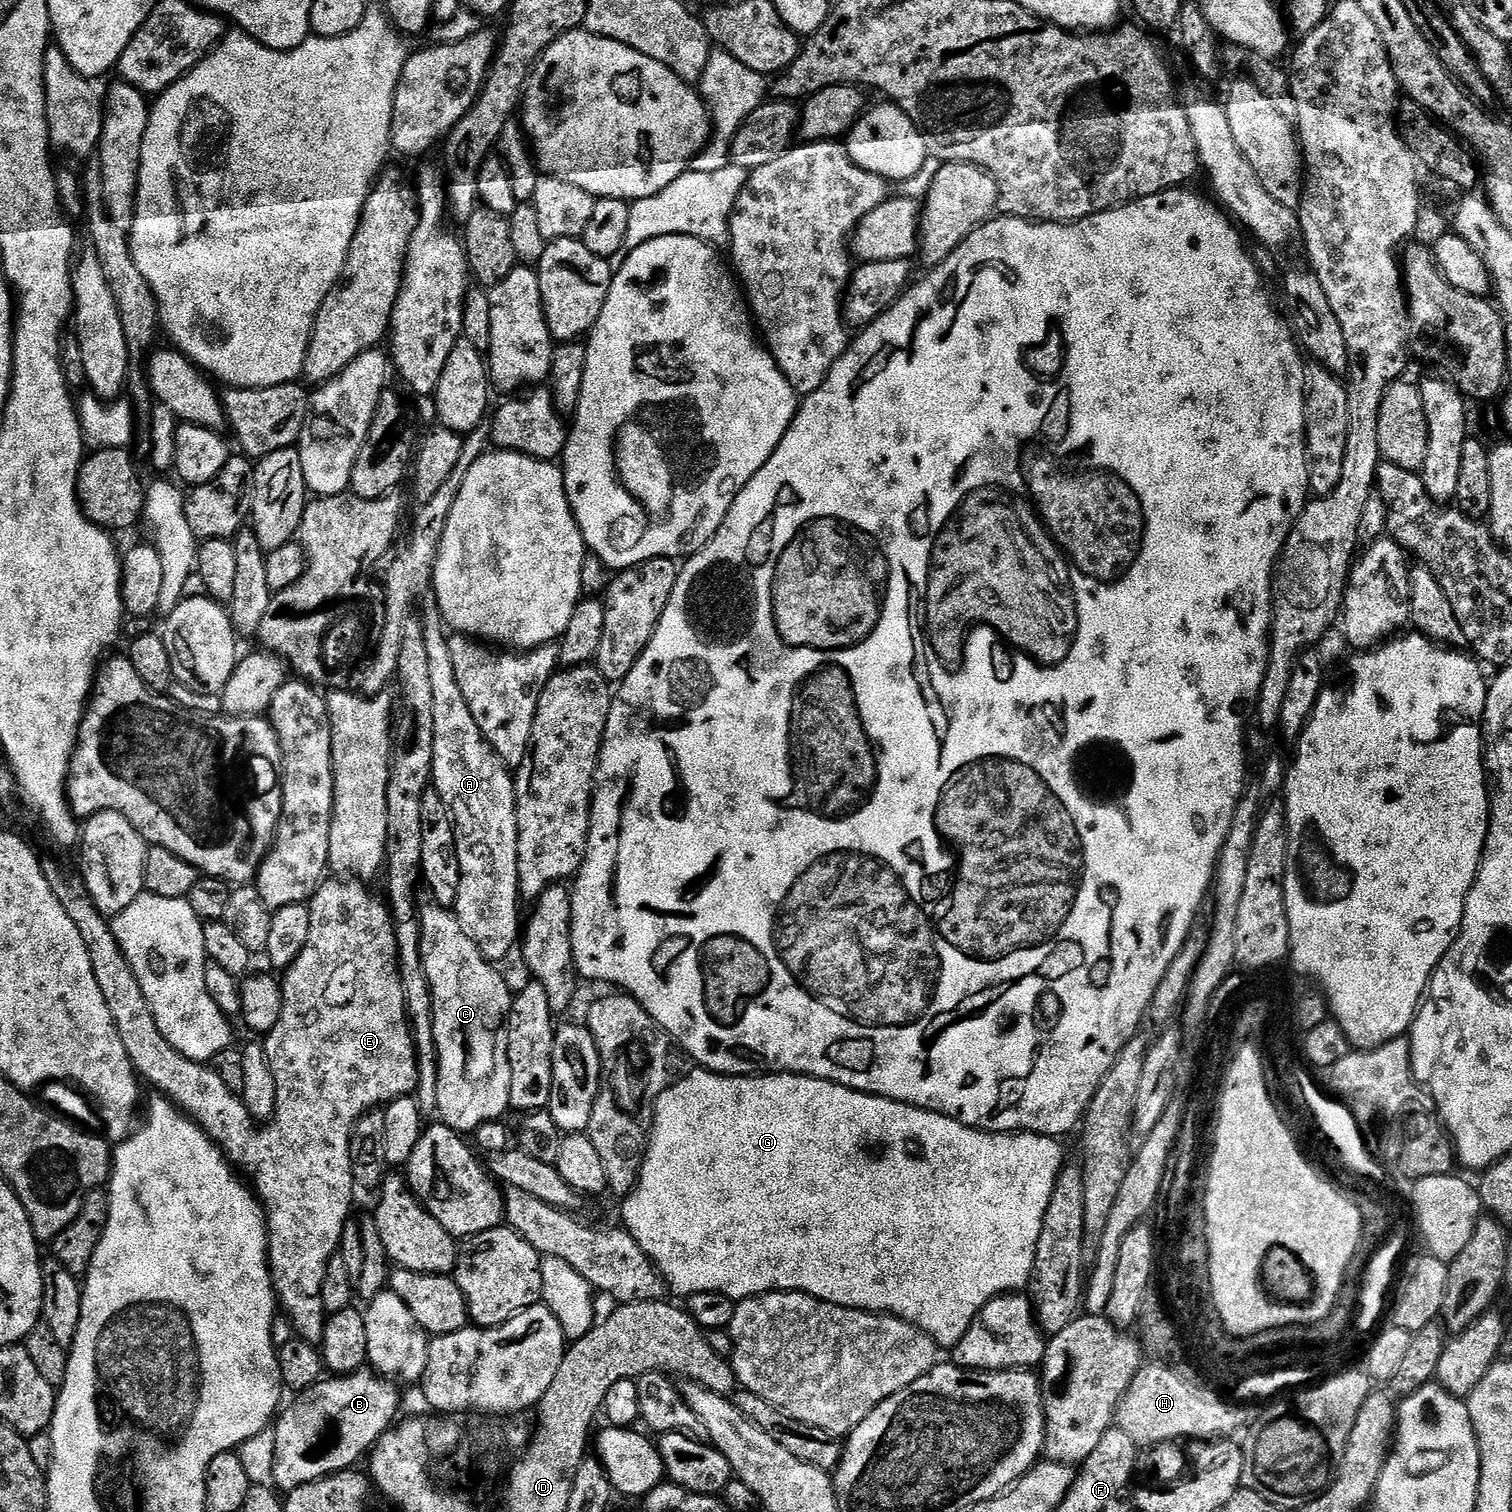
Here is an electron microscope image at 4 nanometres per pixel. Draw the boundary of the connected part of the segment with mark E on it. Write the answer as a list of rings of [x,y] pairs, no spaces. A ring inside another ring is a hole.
[[[336,878],[340,880],[325,879],[320,889],[313,894],[312,900],[308,904],[310,910],[310,938],[306,938],[306,946],[302,954],[292,965],[286,969],[282,976],[284,985],[284,997],[282,998],[282,1014],[278,1018],[275,1026],[266,1033],[263,1041],[264,1049],[268,1052],[268,1061],[274,1070],[276,1078],[276,1114],[267,1121],[263,1128],[263,1123],[258,1122],[257,1117],[249,1112],[243,1099],[239,1095],[232,1093],[232,1088],[211,1068],[211,1063],[203,1060],[191,1060],[186,1054],[182,1054],[171,1044],[165,1036],[164,1031],[157,1026],[154,1018],[152,1003],[146,998],[146,994],[131,961],[128,960],[127,953],[116,937],[113,925],[108,924],[102,915],[100,908],[92,902],[80,904],[74,908],[76,925],[90,950],[90,958],[94,962],[94,970],[98,974],[99,985],[102,992],[106,994],[110,1010],[114,1014],[114,1020],[122,1034],[122,1040],[127,1044],[127,1050],[132,1055],[132,1062],[136,1065],[139,1075],[145,1081],[148,1080],[161,1093],[167,1095],[173,1104],[179,1104],[189,1116],[193,1117],[197,1124],[224,1149],[225,1156],[232,1161],[233,1165],[245,1168],[250,1175],[256,1179],[254,1183],[255,1191],[258,1193],[260,1202],[264,1206],[268,1217],[268,1263],[272,1270],[272,1279],[276,1285],[276,1294],[279,1303],[288,1311],[290,1319],[296,1323],[295,1331],[304,1339],[313,1342],[319,1341],[324,1334],[324,1322],[326,1319],[326,1305],[324,1303],[324,1279],[328,1276],[328,1264],[332,1257],[336,1255],[336,1249],[340,1247],[340,1239],[345,1228],[349,1227],[348,1211],[352,1208],[352,1191],[357,1191],[358,1185],[352,1173],[352,1132],[356,1128],[356,1122],[365,1112],[375,1109],[377,1106],[387,1105],[390,1100],[397,1100],[400,1096],[410,1096],[415,1093],[418,1086],[418,1062],[416,1060],[416,1039],[412,1036],[412,1026],[408,1022],[408,1006],[404,997],[403,980],[400,977],[400,950],[396,941],[396,925],[392,917],[389,905],[383,899],[381,901],[374,893],[368,889],[367,883],[356,878]]]

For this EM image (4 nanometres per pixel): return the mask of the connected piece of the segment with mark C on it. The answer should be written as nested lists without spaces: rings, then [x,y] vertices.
[[[435,903],[428,904],[419,909],[420,914],[420,953],[423,956],[424,973],[430,982],[432,991],[432,1001],[434,1010],[432,1011],[432,1021],[434,1022],[434,1042],[436,1043],[436,1053],[440,1069],[438,1070],[438,1116],[443,1123],[449,1124],[461,1134],[472,1134],[478,1126],[499,1121],[504,1111],[509,1111],[512,1099],[510,1098],[510,1058],[508,1057],[508,1029],[512,1014],[512,1002],[514,999],[513,989],[508,989],[508,984],[504,981],[504,976],[496,972],[497,965],[489,960],[481,950],[475,937],[464,928],[455,911],[448,906],[437,906]]]

